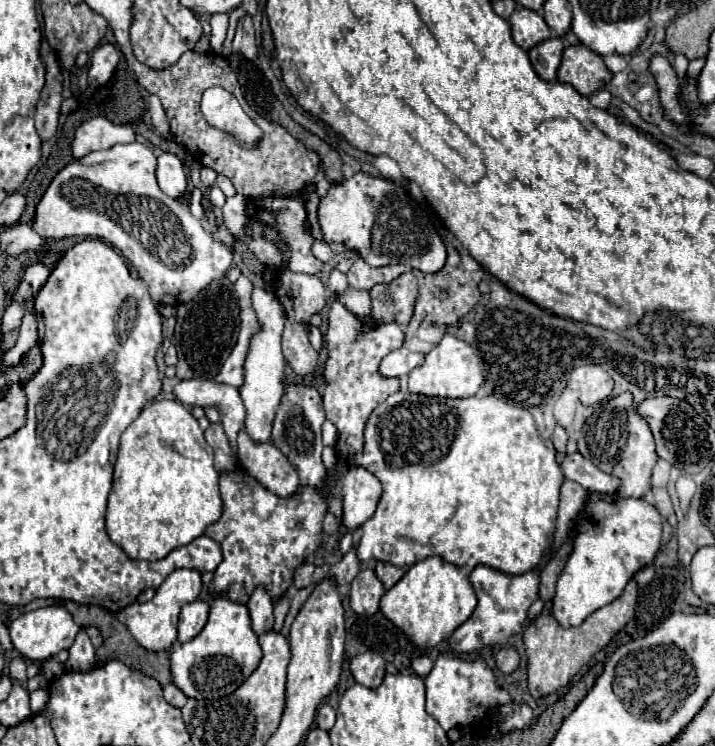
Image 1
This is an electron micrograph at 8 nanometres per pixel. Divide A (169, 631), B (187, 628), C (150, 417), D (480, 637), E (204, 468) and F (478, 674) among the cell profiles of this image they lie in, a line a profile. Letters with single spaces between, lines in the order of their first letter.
A
B
C E
D
F

